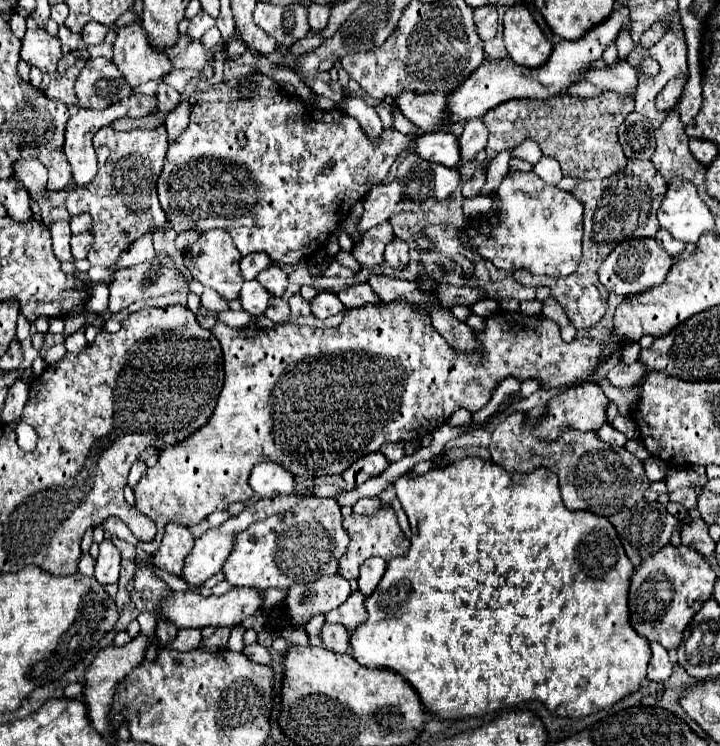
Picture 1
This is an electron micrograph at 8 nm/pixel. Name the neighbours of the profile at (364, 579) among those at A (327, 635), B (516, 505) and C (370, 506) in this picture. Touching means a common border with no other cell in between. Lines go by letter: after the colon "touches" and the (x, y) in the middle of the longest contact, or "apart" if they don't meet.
A: apart
B: touches (379, 580)
C: apart

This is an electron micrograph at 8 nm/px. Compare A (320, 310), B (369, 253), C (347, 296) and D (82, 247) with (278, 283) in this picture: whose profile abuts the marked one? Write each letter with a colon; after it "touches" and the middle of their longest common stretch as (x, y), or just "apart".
A: apart
B: apart
C: apart
D: apart

